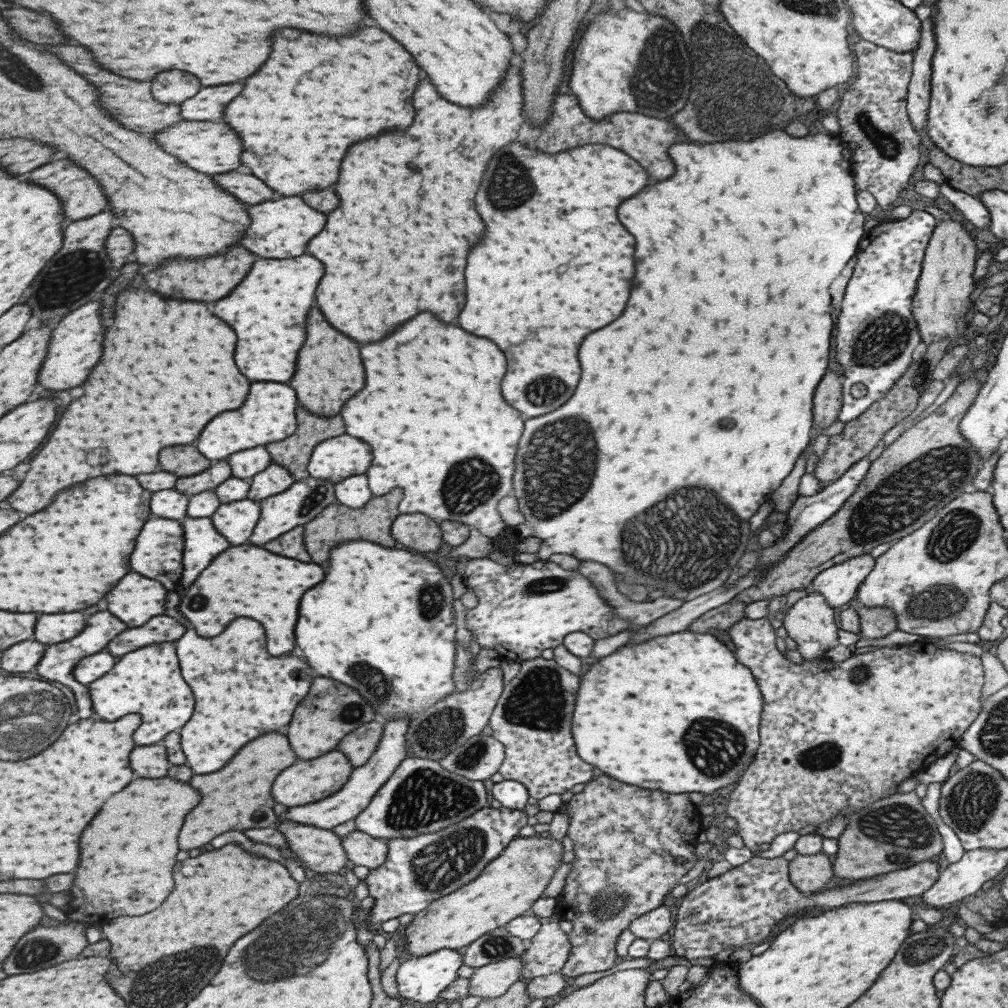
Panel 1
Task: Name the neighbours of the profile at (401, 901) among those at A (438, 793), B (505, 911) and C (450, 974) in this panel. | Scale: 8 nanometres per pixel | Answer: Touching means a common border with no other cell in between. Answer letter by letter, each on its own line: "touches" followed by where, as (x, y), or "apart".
A: touches (438, 829)
B: touches (468, 881)
C: apart

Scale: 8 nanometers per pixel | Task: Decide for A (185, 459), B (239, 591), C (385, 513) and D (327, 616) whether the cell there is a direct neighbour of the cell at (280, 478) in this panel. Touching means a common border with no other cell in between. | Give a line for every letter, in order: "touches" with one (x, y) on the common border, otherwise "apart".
A: apart
B: apart
C: apart
D: apart

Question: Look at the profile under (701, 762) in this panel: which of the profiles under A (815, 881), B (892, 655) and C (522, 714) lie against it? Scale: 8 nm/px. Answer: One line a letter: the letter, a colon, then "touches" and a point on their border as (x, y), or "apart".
A: apart
B: touches (760, 710)
C: touches (570, 726)

